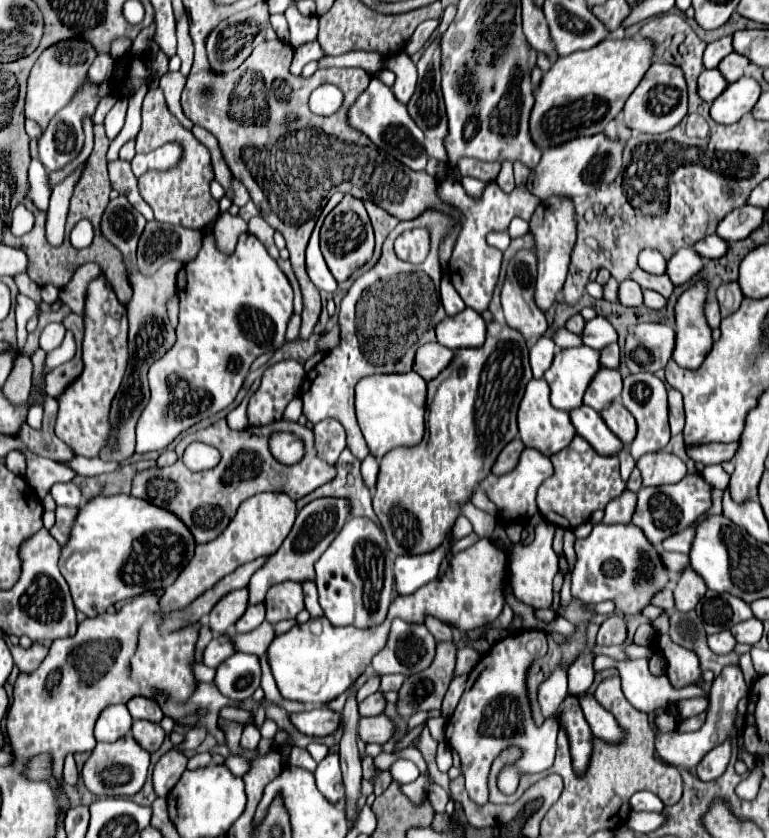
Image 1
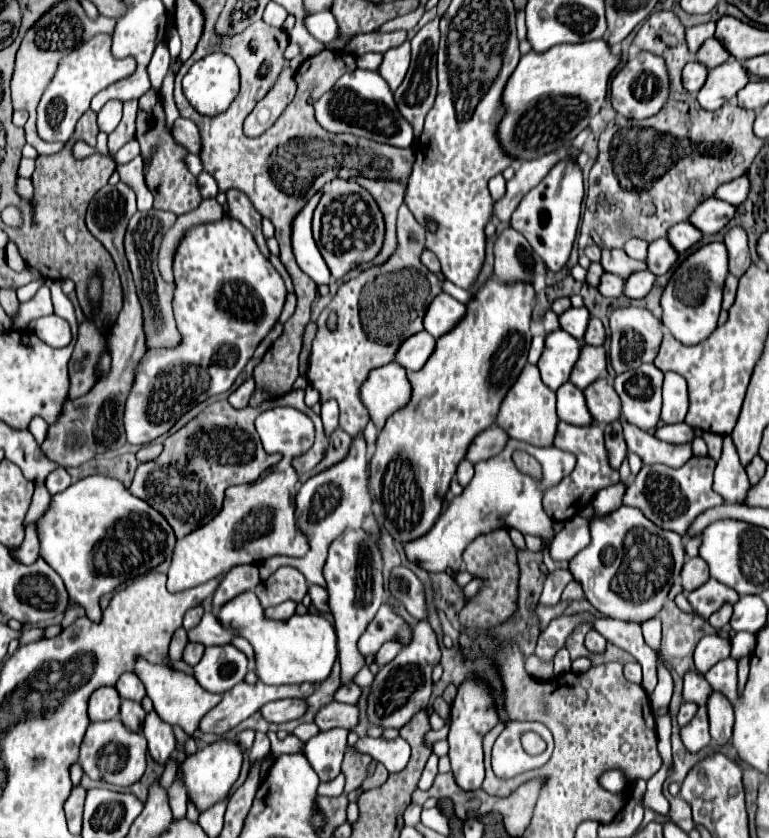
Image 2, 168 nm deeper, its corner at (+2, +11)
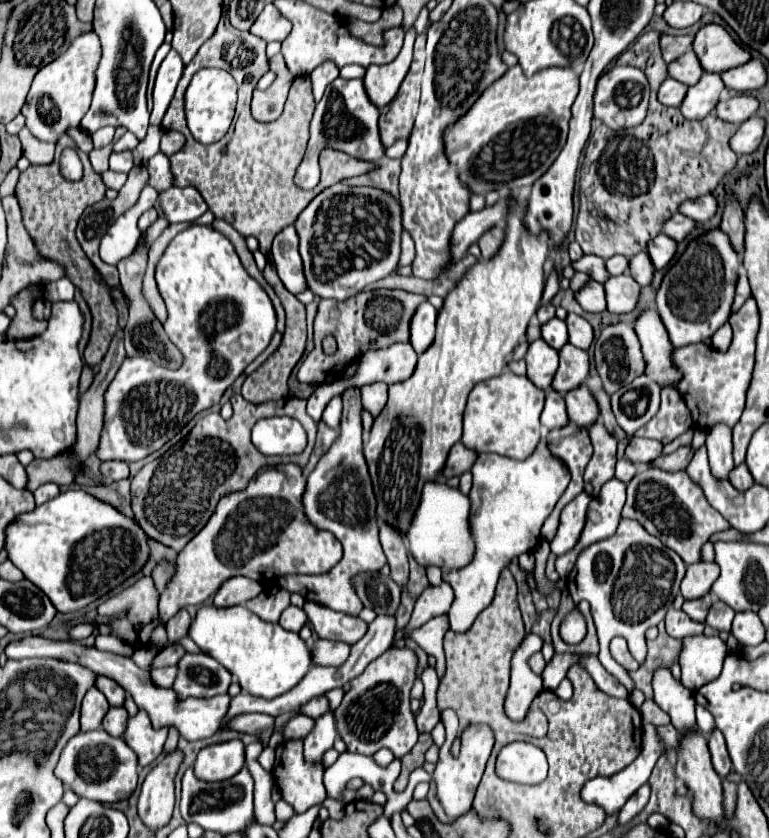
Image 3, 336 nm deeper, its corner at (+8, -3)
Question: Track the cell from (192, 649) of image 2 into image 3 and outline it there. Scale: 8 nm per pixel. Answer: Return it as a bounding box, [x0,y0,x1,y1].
[150,666,176,688]

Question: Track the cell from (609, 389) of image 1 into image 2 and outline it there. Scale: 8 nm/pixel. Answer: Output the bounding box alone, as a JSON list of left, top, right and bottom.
[570,344,608,390]

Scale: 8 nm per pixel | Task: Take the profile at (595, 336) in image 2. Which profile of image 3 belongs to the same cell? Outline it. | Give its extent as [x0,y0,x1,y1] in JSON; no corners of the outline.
[566,314,592,350]

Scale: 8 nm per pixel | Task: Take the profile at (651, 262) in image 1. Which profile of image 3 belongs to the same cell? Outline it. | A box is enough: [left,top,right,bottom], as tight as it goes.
[606,256,628,274]

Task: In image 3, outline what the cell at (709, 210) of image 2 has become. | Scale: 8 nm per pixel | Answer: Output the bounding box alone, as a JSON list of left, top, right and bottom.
[664,212,696,242]

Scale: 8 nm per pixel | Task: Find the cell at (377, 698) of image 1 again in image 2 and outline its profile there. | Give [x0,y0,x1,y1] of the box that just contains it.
[334,682,362,704]

